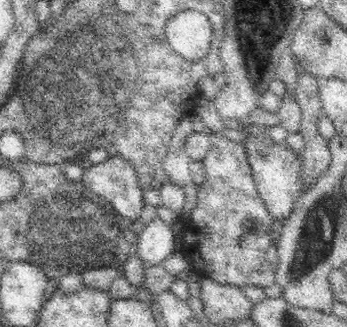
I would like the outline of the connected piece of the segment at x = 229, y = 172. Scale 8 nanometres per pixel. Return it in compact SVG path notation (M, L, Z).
M217 135L212 137L209 152L203 161L205 180L197 191L197 207L183 226L184 243L180 253L186 265L202 277L209 277L222 285L241 288L257 286L264 289L275 283L276 267L265 257L273 242L271 228L275 218L260 197L246 156L245 147L241 143Z

